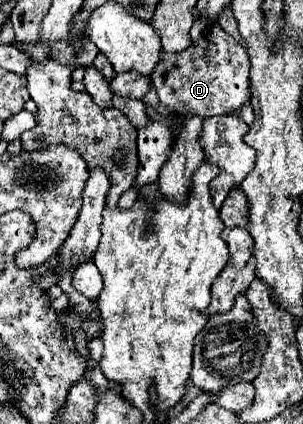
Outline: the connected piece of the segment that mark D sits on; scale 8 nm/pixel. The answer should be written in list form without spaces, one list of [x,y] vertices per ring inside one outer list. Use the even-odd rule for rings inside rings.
[[[218,23],[202,31],[196,45],[178,53],[160,53],[160,61],[154,69],[152,83],[158,91],[158,99],[178,115],[212,117],[220,113],[232,113],[240,109],[250,97],[250,61],[242,45],[230,37]]]

